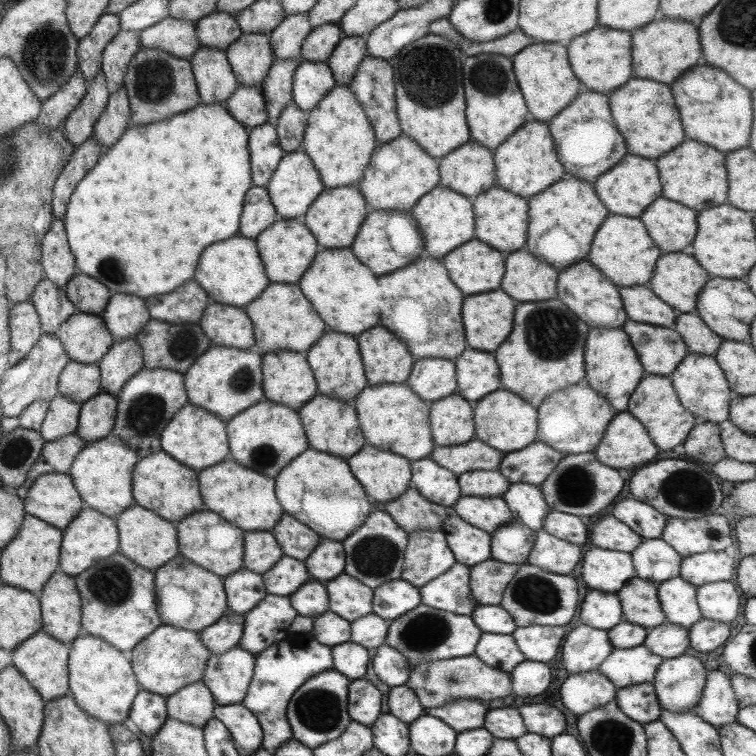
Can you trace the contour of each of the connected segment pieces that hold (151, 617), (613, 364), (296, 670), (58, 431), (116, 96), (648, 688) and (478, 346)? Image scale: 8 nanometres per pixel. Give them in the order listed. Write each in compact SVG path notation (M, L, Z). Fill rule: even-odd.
M119 551L101 559L74 576L80 598L82 633L103 639L124 654L160 625L153 590L153 571L145 570ZM123 574L127 588L123 586Z
M590 328L585 337L583 351L585 382L597 395L605 397L616 413L627 411L629 397L645 376L629 337L621 328Z
M299 633L289 634L254 656L252 679L241 704L253 714L262 730L262 749L273 754L292 738L286 708L293 691L308 678L331 668L330 647L319 644L311 635Z
M59 393L49 401L45 419L38 430L44 442L76 432L80 405Z
M123 86L109 94L105 108L93 125L91 137L108 149L129 127L129 107L126 90Z
M652 683L616 689L615 704L627 718L640 725L657 721L661 712Z
M493 290L489 294L467 295L462 304L466 347L493 354L511 330L515 301L501 290Z

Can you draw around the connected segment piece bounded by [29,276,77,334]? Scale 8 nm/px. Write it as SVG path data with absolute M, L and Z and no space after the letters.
M45 276L37 283L29 301L39 315L43 333L53 334L66 318L77 312L65 296L64 289L53 284Z

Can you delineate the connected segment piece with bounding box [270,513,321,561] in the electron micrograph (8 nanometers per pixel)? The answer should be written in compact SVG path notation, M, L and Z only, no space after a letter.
M282 513L270 530L285 556L304 561L320 543L321 537L293 516Z

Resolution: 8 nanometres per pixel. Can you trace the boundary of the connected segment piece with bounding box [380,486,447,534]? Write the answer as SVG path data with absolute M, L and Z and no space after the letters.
M412 486L380 507L407 534L414 530L442 530L441 525L447 515L446 507L425 500Z

